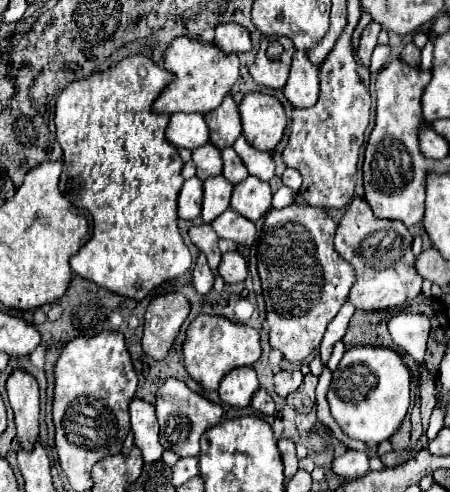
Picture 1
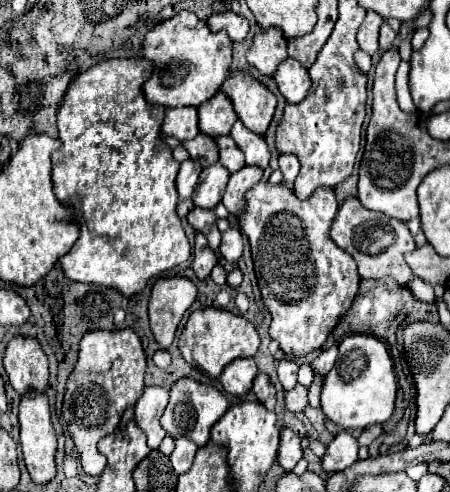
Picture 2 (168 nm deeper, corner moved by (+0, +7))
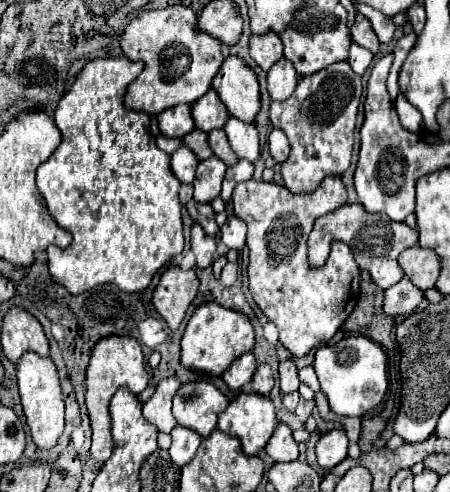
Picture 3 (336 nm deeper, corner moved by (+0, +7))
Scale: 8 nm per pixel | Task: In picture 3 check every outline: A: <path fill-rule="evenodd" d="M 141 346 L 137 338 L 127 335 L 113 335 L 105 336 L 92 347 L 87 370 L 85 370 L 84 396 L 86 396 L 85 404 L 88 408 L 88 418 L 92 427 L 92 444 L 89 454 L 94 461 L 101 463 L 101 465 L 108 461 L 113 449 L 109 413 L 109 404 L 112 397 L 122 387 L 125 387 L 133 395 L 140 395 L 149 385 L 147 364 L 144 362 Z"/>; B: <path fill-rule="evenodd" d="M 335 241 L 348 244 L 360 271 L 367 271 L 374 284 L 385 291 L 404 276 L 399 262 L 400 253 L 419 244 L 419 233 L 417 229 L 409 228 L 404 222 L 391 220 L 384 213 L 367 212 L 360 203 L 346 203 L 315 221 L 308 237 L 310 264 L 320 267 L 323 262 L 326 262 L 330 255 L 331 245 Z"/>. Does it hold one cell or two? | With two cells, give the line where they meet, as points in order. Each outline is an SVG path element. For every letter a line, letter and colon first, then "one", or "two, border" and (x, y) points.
A: one
B: one

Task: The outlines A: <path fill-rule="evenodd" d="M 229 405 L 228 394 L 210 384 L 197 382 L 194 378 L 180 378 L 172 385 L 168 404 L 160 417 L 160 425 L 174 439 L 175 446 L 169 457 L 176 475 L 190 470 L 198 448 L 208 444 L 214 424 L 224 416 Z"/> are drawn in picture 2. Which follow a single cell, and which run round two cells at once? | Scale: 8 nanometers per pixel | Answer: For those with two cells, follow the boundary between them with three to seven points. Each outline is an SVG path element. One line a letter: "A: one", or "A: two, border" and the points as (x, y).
A: two, border (174, 439), (176, 437), (188, 438), (199, 446)

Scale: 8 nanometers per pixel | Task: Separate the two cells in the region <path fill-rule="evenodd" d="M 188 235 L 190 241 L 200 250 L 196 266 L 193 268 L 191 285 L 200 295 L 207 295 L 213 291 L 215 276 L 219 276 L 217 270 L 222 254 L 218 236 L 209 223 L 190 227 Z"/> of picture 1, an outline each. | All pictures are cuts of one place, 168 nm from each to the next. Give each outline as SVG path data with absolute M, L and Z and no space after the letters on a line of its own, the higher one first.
M203 223L200 226L190 227L188 235L190 235L190 241L194 246L206 255L207 263L214 276L219 276L217 270L222 254L216 232L210 227L209 223Z
M200 252L200 254L198 254L196 266L193 268L191 285L200 295L207 295L207 293L213 291L214 282L215 276L210 270L206 255Z

